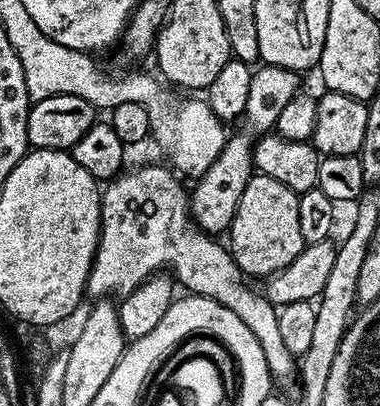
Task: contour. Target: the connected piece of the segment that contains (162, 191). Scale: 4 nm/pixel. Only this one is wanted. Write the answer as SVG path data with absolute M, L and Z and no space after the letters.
M167 166L164 167L125 170L103 188L100 240L88 274L87 294L93 295L91 298L96 301L123 297L134 293L134 289L151 275L167 272L179 286L181 283L185 287L185 292L210 297L238 313L238 317L246 321L250 333L258 337L272 376L280 380L291 371L293 374L298 363L282 339L277 308L259 290L251 291L244 284L245 276L238 269L231 250L197 227L188 210L189 192L186 187L184 191L179 183L181 180Z

